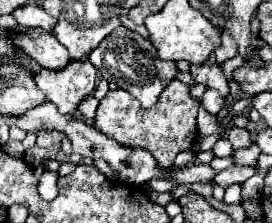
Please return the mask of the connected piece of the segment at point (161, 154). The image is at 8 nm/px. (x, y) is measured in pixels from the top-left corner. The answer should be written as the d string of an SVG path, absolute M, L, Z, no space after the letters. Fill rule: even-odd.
M174 79L168 83L164 93L160 95L158 103L150 109L142 109L140 103L124 89L110 91L98 105L96 111L96 127L104 133L116 139L118 143L126 147L142 147L158 159L160 167L170 169L174 165L174 157L192 147L198 131L196 131L196 113L198 113L198 101L190 97L190 87L184 85L182 81Z

